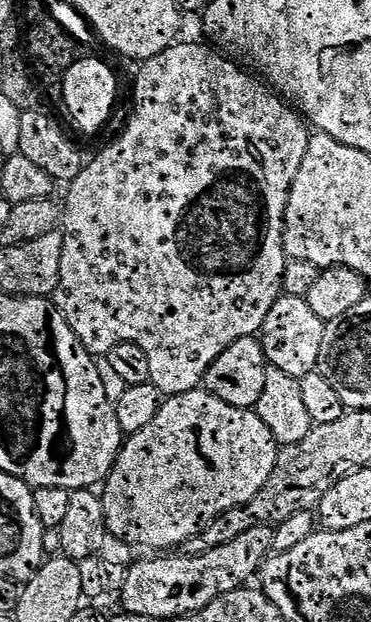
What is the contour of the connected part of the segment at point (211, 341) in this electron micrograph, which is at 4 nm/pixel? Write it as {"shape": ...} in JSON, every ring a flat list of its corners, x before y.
{"shape":[[175,42,173,47,164,49,163,52,157,53,156,57,145,60,141,64,142,67,138,71,138,76,134,79,134,112,130,115,130,120,126,123,126,128,122,131,122,136,115,143,110,143,98,156,91,158,87,162,85,169,80,173,80,177,76,177,69,183,64,205,70,208,70,219,74,219,74,227,68,233,66,239,66,250,62,253,62,264,60,265,60,279,56,292,57,300,61,303,63,310,70,314,71,320,76,322,74,331,78,334,85,347,90,353,96,357,107,356,111,349,122,343,138,343,146,351,149,357,149,375,150,380,165,396,182,395,184,392,195,390,205,380,206,370,212,365,212,361,216,361,216,357,220,357,220,353,224,353,224,349,228,349,228,345,232,345,236,341,240,341,249,335,257,336,263,330,269,311,280,303,278,294,282,291,282,278,286,275,286,263,288,264,288,256,286,246,282,240,282,225,286,217,286,200,290,198,290,187,294,183,296,173,300,169,300,165,304,161,304,153,308,153,308,145,312,134,311,128,308,126,307,120,277,90,271,89,257,74,249,75,244,68,238,63,233,63,226,55,221,55,218,51,213,51,210,47,205,47,202,43,182,43]]}

